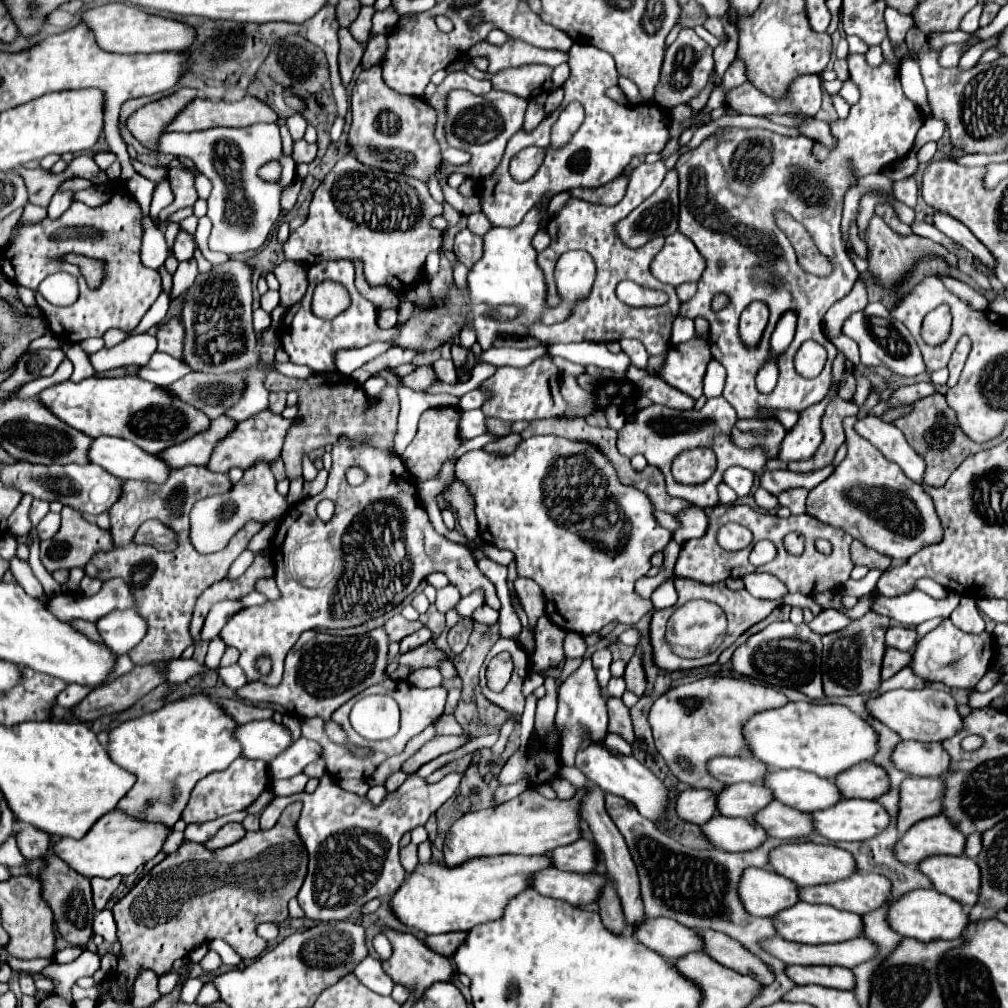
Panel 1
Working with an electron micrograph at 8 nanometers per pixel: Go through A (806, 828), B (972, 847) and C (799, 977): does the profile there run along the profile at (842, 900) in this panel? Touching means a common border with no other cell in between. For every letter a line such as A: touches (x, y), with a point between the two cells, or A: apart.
A: apart
B: apart
C: apart

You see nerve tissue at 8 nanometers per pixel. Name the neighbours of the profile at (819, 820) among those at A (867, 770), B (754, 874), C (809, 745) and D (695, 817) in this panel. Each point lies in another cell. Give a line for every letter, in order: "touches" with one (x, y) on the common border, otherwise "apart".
A: touches (859, 798)
B: apart
C: apart
D: apart

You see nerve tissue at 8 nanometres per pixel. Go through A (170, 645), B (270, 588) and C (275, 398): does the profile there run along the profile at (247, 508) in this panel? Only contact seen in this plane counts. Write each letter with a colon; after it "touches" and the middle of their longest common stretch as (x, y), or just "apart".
A: touches (228, 540)
B: apart
C: apart

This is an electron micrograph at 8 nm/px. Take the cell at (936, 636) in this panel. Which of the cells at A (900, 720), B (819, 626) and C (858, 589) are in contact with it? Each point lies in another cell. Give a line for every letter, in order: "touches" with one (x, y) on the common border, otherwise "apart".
A: touches (939, 685)
B: apart
C: apart

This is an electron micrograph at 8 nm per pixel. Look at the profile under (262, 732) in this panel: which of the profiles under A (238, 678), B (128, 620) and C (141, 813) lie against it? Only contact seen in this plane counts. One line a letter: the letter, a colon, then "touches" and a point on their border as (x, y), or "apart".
A: apart
B: apart
C: touches (236, 740)

